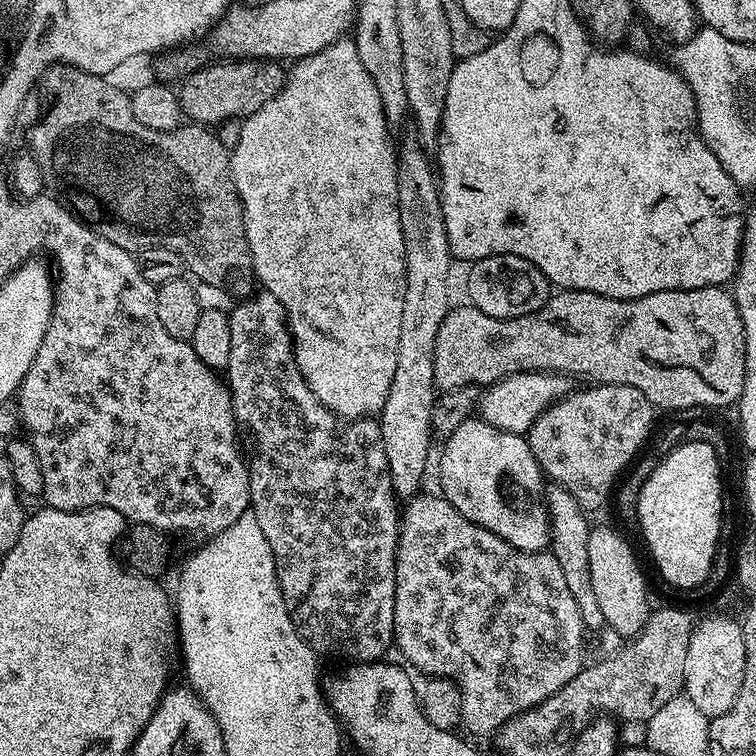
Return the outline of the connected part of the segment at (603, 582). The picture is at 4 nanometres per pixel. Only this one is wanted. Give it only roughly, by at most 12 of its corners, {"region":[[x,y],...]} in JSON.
{"region":[[616,528],[589,531],[590,578],[605,625],[648,621],[648,584]]}

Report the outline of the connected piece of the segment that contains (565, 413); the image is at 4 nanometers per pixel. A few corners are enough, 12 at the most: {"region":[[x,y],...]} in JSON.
{"region":[[596,384],[526,439],[581,508],[609,503],[649,443],[642,390]]}

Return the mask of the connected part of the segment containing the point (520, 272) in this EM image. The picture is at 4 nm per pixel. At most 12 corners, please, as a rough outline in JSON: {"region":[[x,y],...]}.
{"region":[[491,256],[468,272],[473,308],[494,318],[547,302],[548,279],[526,258]]}

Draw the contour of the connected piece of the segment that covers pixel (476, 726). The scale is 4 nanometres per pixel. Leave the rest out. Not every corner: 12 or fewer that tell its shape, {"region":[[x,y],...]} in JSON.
{"region":[[427,490],[395,647],[495,733],[585,667],[551,551]]}

